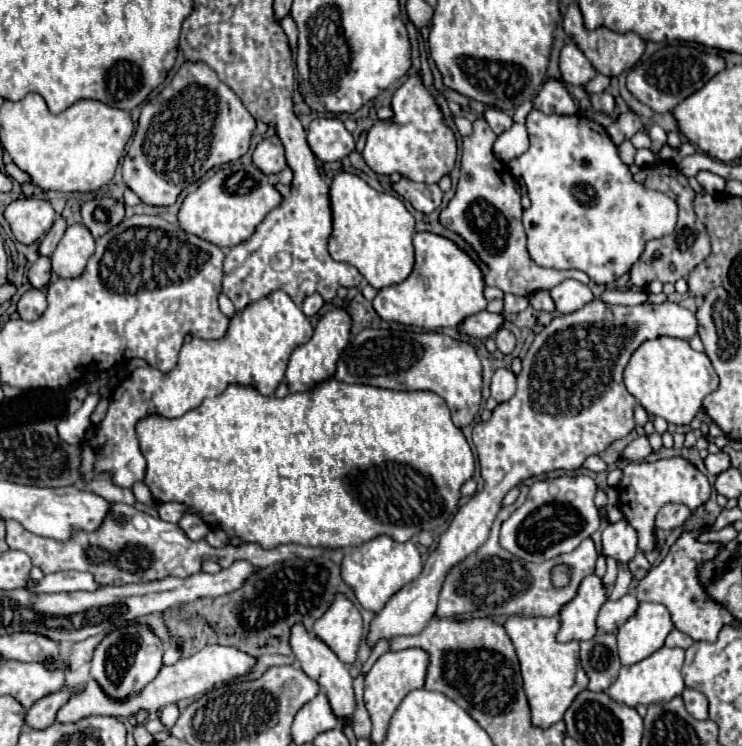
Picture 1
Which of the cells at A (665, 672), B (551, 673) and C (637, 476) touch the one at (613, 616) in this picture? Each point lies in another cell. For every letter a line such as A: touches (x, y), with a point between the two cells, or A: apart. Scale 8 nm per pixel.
A: apart
B: apart
C: apart

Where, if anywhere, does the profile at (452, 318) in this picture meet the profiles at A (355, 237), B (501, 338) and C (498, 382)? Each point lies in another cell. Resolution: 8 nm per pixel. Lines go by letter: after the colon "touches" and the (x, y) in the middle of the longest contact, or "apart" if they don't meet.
A: touches (411, 268)
B: apart
C: apart

